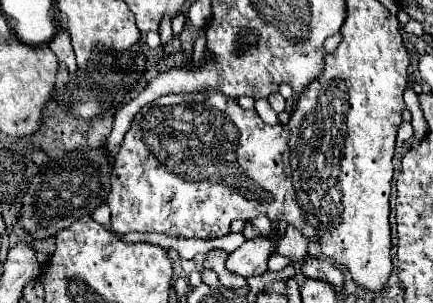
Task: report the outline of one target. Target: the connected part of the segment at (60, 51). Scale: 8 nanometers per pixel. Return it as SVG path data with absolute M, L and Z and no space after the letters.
M62 29L62 31L58 31L58 33L54 35L54 39L52 39L48 45L50 45L50 49L56 53L56 57L66 63L70 75L74 75L78 67L76 67L76 59L74 59L72 45L70 45L70 35Z

